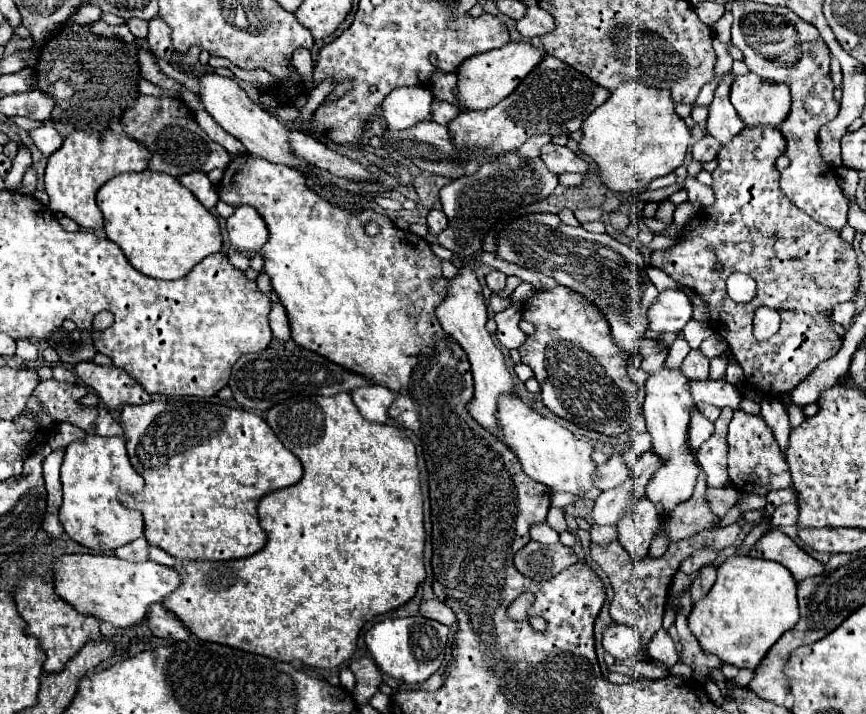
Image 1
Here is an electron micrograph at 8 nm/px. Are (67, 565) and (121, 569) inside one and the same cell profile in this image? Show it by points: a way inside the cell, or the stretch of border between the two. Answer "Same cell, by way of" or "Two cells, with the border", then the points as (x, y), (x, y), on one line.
Same cell, by way of (97, 567)

